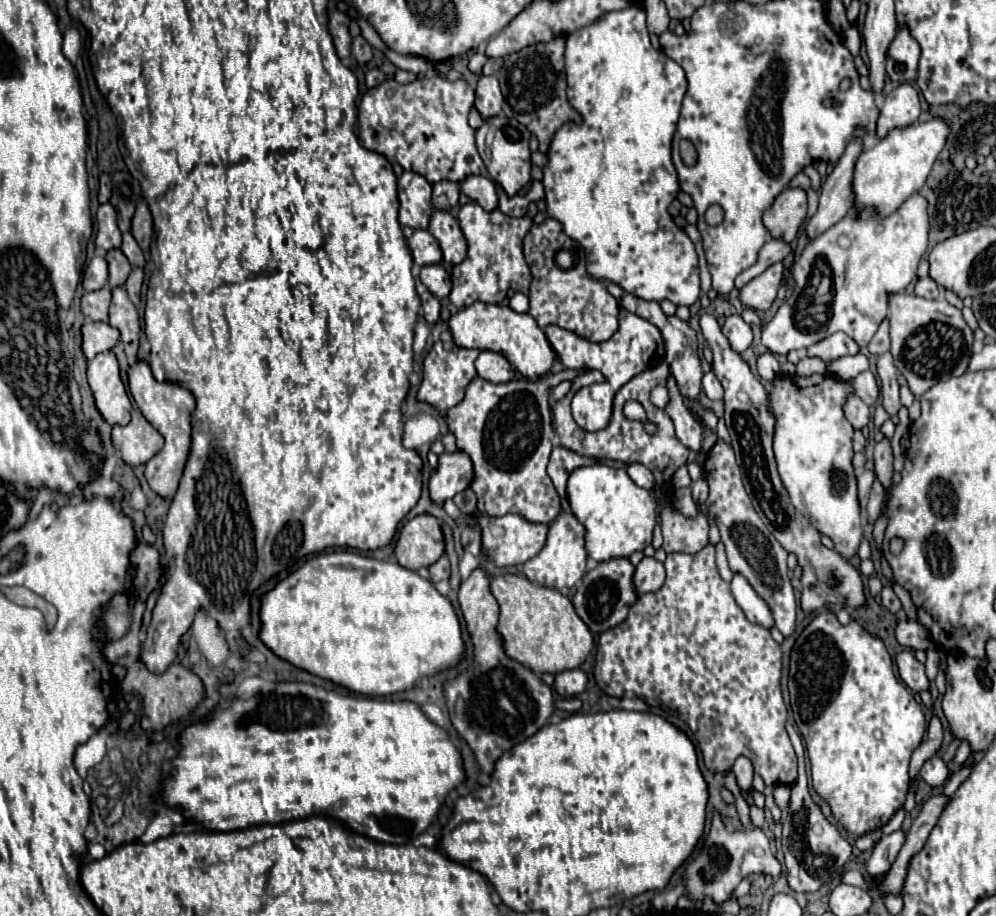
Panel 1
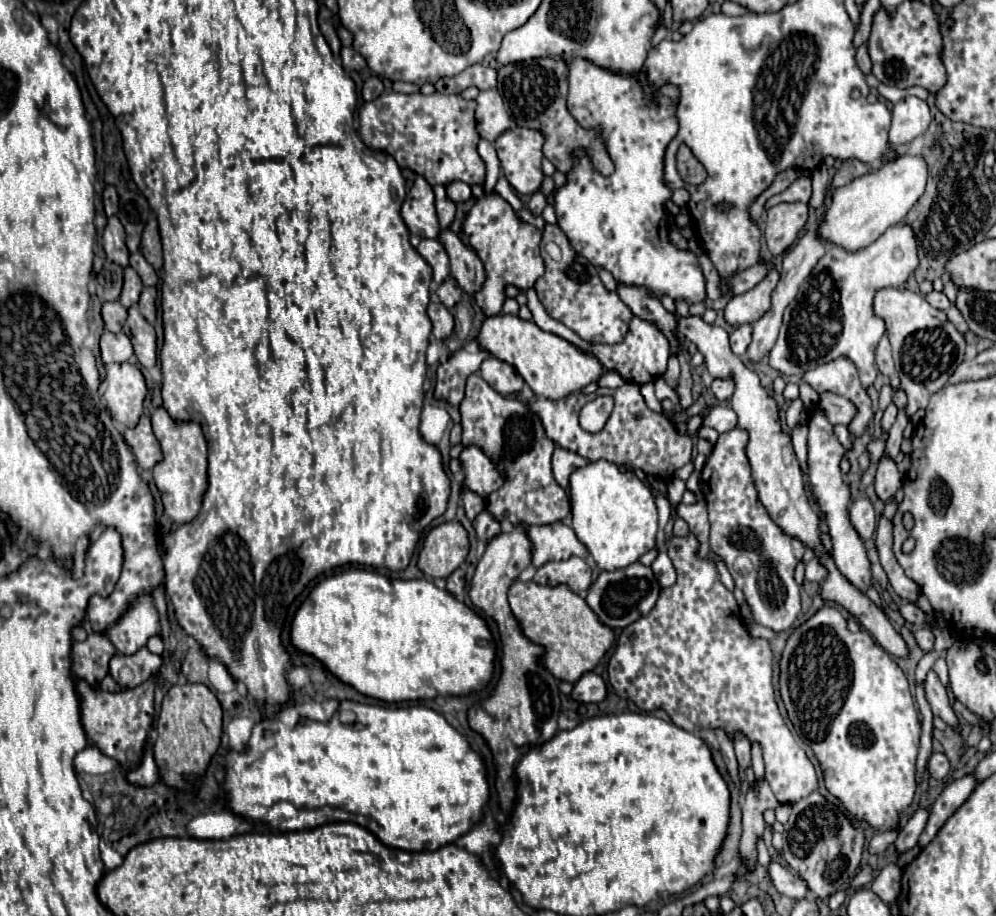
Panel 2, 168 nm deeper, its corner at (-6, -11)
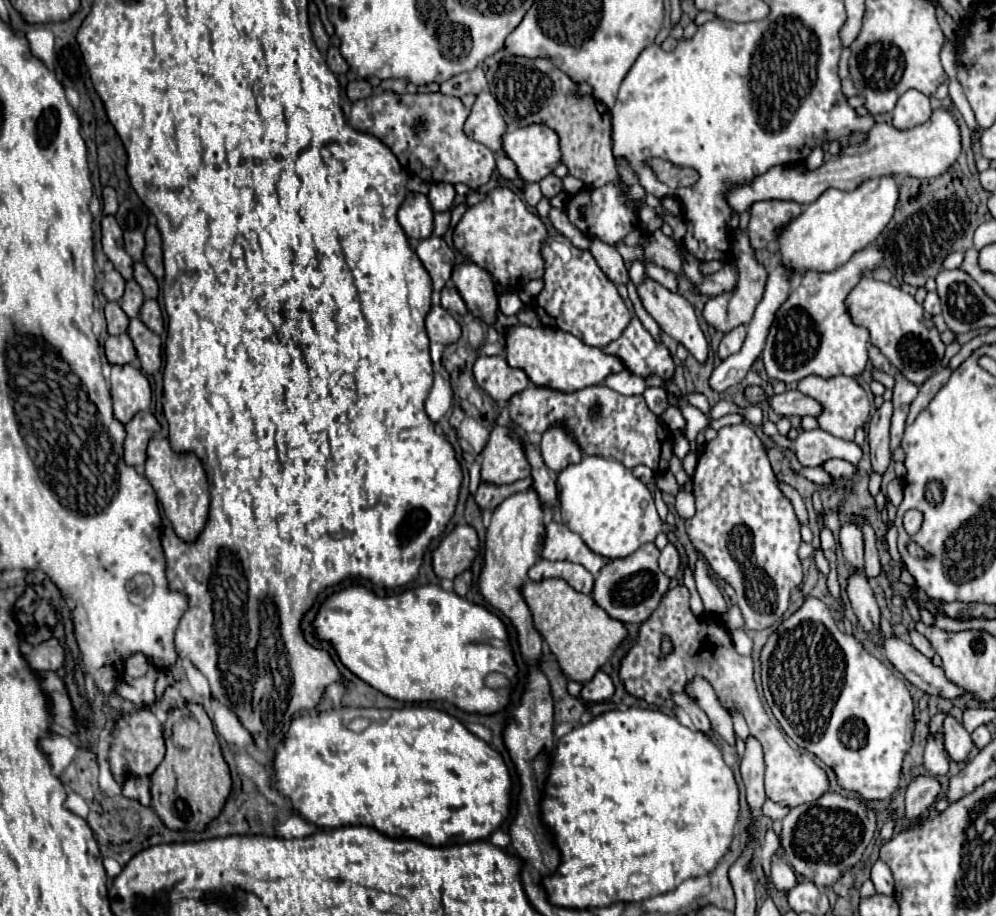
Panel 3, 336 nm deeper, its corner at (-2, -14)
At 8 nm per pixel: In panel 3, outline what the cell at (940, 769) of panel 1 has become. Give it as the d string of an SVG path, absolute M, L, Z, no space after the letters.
M941 733L927 739L927 747L925 747L925 769L935 775L935 777L941 777L941 775L947 775L949 773L949 755L943 747L943 737Z

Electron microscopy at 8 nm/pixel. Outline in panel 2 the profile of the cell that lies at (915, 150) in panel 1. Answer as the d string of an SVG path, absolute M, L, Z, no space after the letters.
M901 156L895 162L883 164L879 170L855 178L851 184L835 188L831 204L819 222L817 234L823 242L841 246L847 252L857 252L873 244L889 226L899 224L911 206L925 192L927 164L919 156Z

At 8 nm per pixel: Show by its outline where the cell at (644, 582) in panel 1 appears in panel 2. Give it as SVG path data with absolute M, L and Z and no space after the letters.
M665 550L659 552L659 556L657 556L655 562L651 564L651 568L653 568L653 572L655 572L655 576L657 576L657 580L659 580L659 584L661 584L663 588L675 584L675 568L673 568L673 562L671 562L671 558L667 556Z

